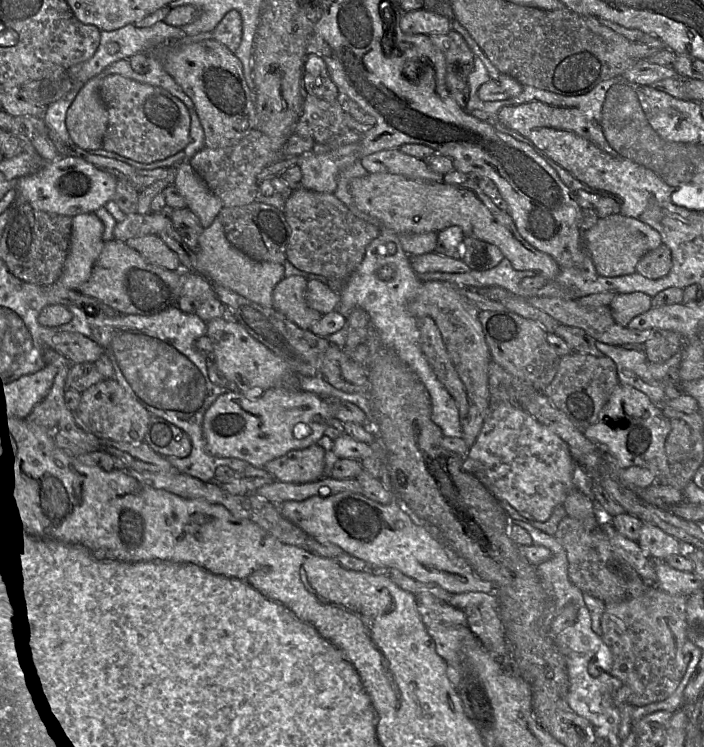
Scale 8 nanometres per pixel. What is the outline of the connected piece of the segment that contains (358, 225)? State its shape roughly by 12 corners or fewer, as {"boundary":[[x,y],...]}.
{"boundary":[[293,190],[287,260],[346,280],[378,227],[334,193]]}

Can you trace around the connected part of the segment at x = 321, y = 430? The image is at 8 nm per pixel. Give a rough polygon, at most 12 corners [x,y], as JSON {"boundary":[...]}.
{"boundary":[[285,387],[220,395],[203,436],[258,468],[316,444],[334,413]]}

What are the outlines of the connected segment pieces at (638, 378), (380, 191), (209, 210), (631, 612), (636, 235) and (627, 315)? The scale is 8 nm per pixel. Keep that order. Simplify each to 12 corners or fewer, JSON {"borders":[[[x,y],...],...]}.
{"borders":[[[599,340],[614,361],[621,384],[665,403],[664,376],[679,367],[680,351],[652,363],[643,350]],[[391,173],[351,179],[360,211],[397,235],[456,225],[548,281],[550,255],[478,186]],[[189,160],[176,165],[173,185],[186,207],[209,227],[223,203]],[[687,597],[605,604],[598,667],[641,707],[686,670]],[[620,213],[583,232],[597,273],[637,272],[662,244],[654,228]],[[644,292],[617,294],[609,305],[615,323],[627,327],[652,307]]]}

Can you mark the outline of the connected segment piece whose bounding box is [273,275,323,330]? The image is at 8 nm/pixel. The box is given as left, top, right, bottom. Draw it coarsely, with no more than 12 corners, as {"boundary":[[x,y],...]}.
{"boundary":[[283,278],[273,308],[304,330],[323,316],[308,306],[308,280]]}

